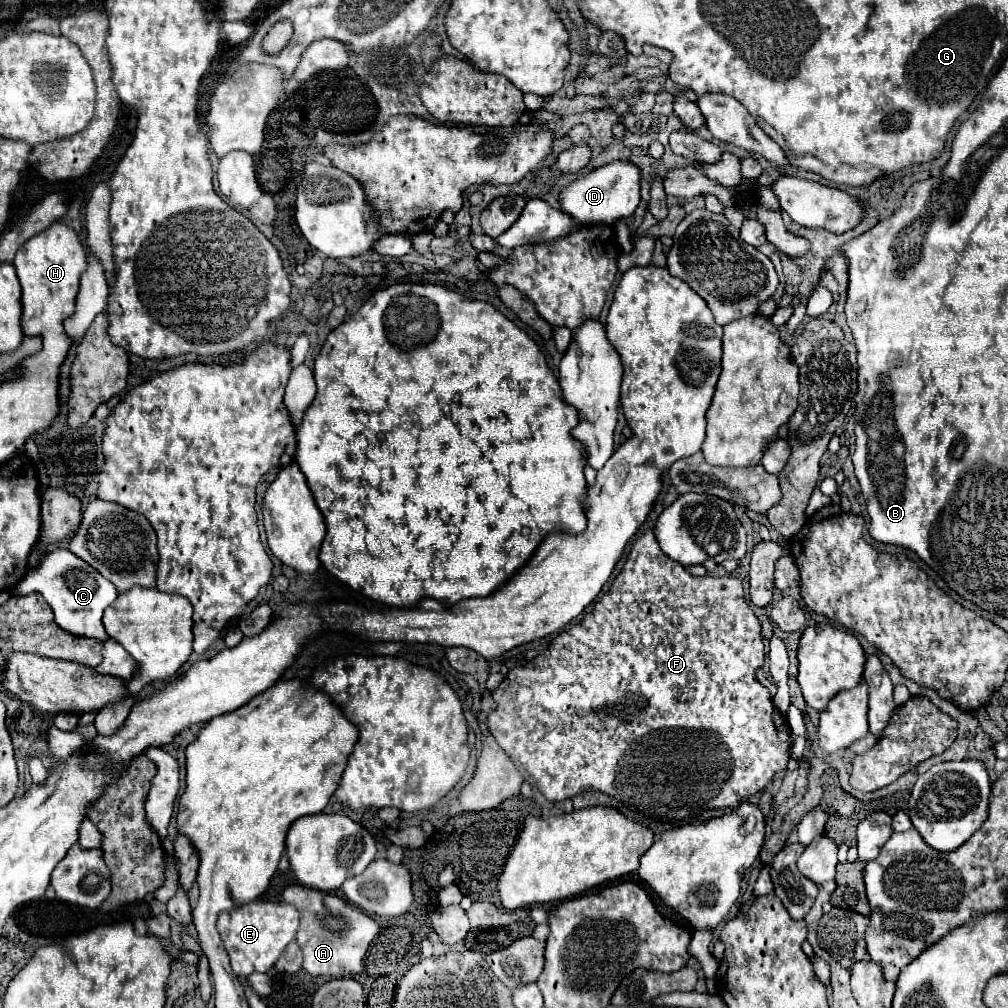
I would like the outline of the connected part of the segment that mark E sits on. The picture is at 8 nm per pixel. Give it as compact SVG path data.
M249 902L233 912L221 912L217 918L217 930L223 946L231 958L231 970L237 976L253 972L269 972L277 962L283 948L295 940L299 928L299 912L293 906L281 902Z

